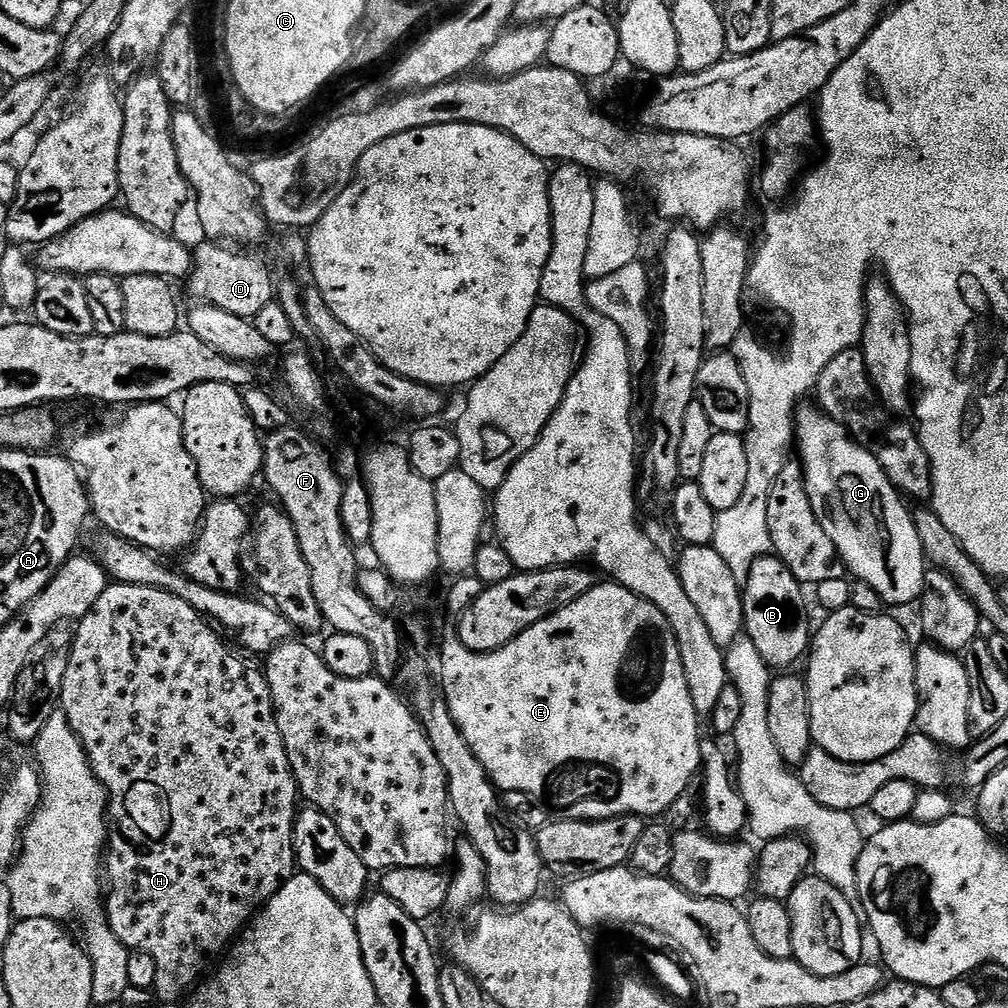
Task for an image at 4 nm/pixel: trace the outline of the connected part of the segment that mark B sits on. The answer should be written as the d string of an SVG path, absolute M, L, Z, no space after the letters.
M769 554L752 563L748 576L742 581L742 591L744 593L744 632L747 640L754 642L754 647L758 650L758 654L762 654L769 669L795 669L792 667L799 660L801 663L810 651L810 628L808 632L808 620L804 617L805 589L800 581L794 578L794 574L790 574L790 570L780 561L779 556Z

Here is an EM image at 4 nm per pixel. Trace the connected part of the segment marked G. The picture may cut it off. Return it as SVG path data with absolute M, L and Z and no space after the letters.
M801 407L794 417L794 436L798 441L798 459L804 470L804 481L808 490L810 504L814 510L814 514L818 518L818 522L822 522L822 530L826 530L826 534L830 538L830 542L834 542L836 552L844 559L844 567L849 573L853 572L856 580L866 582L870 586L874 586L874 590L878 590L878 594L882 594L885 605L892 604L912 604L915 605L919 601L920 596L924 592L924 574L926 571L926 561L924 551L922 550L922 542L918 542L918 530L912 521L912 512L903 504L901 493L897 492L896 487L890 482L890 478L884 472L883 466L880 465L880 459L877 458L871 447L865 446L855 439L851 432L841 421L825 416L819 407L812 408Z

